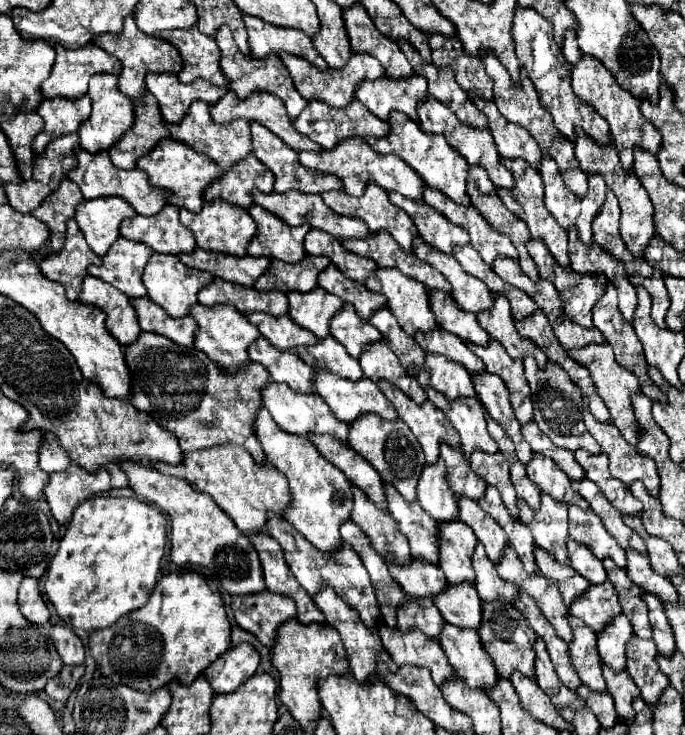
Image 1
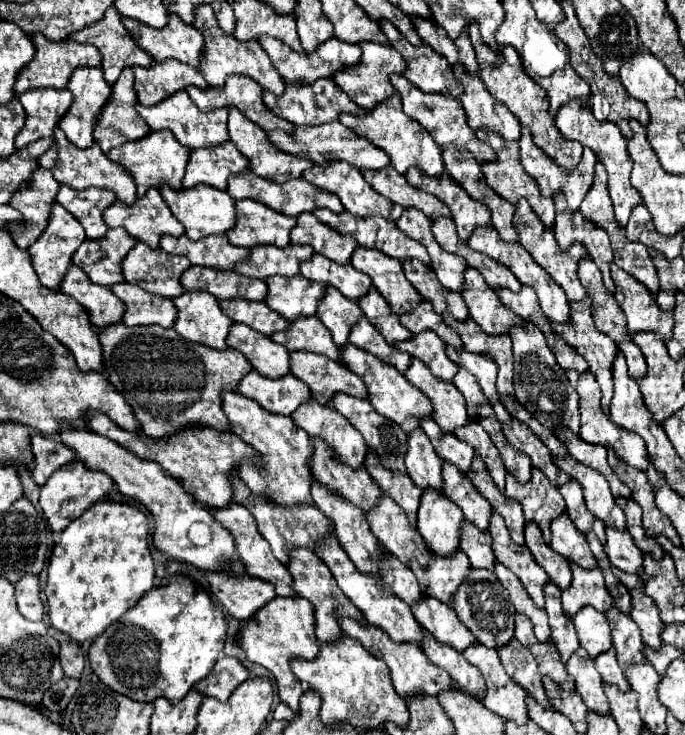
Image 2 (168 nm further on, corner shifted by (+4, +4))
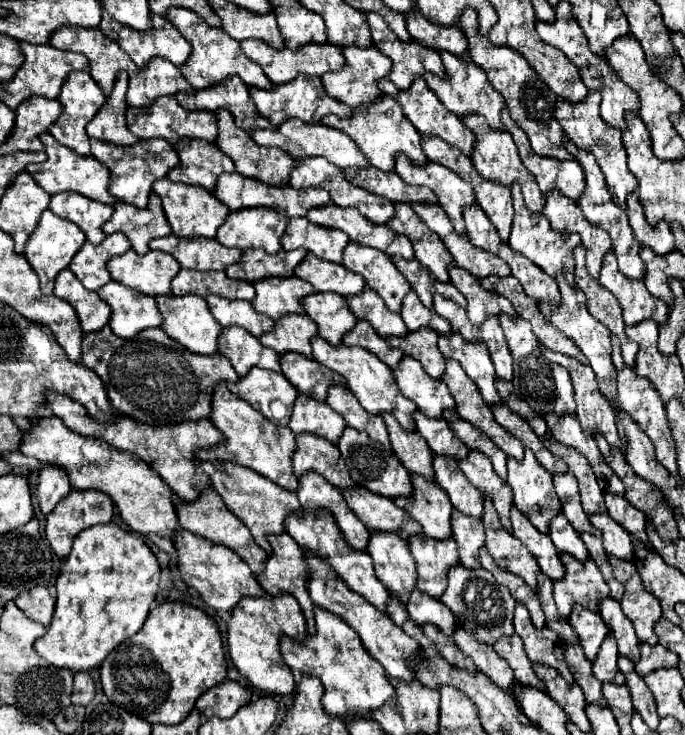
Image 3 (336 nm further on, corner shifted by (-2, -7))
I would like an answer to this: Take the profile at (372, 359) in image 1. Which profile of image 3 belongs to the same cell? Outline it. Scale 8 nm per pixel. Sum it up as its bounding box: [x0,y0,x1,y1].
[342,320,402,368]

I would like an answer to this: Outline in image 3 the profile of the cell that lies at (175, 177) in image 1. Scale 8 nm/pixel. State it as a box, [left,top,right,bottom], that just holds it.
[90,138,178,208]

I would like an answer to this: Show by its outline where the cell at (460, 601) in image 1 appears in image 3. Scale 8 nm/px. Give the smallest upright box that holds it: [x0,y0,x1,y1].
[408,536,458,598]

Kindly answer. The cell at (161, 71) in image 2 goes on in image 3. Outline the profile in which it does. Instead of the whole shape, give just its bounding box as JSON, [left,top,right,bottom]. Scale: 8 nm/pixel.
[128,60,196,106]

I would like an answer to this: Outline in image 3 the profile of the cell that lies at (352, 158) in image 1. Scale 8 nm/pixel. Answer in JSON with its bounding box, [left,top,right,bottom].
[250,120,368,168]

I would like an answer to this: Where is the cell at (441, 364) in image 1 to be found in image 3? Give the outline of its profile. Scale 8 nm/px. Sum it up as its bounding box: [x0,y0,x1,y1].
[386,328,446,378]

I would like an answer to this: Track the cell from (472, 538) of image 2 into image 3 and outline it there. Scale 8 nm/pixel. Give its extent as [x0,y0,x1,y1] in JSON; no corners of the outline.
[452,510,484,568]

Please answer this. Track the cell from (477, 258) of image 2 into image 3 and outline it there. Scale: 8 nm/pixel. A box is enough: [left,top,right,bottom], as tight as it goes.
[444,232,510,276]

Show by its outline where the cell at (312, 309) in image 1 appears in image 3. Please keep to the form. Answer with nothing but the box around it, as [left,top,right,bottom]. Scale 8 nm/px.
[250,276,314,320]

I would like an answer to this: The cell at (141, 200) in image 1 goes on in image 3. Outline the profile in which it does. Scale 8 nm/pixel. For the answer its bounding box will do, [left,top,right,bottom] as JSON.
[26,132,118,204]

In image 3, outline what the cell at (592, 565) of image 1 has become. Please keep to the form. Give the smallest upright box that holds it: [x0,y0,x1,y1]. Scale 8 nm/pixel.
[548,514,588,560]

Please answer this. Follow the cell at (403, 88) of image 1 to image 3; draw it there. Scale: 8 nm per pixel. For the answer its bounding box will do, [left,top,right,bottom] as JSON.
[322,46,392,108]

